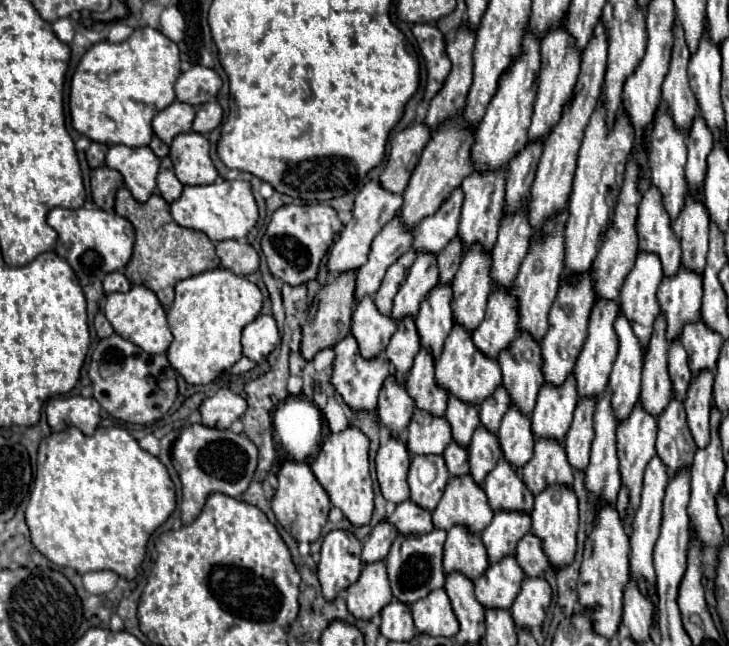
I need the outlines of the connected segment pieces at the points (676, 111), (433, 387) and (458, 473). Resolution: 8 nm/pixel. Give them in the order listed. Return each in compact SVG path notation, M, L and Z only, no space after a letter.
M674 21L672 27L674 33L674 47L672 47L672 61L670 61L670 71L664 79L662 85L662 103L660 109L670 109L672 117L676 121L676 127L688 131L692 125L692 119L696 117L696 97L688 85L688 75L686 75L686 67L688 67L688 59L690 59L690 51L688 45L684 41L684 29L680 25L680 21Z
M420 349L416 361L410 369L406 391L414 399L416 407L434 415L442 417L448 403L448 393L434 383L434 361L428 349Z
M454 441L446 447L444 451L444 461L446 461L446 469L450 473L450 477L462 477L464 473L468 473L468 451L462 449L460 445L456 445Z

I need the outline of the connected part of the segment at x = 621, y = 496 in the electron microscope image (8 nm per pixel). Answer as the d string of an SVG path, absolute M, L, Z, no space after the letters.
M622 485L622 489L618 491L618 499L616 499L616 509L618 509L618 513L620 513L620 519L626 517L628 501L630 501L630 497L628 497L628 489Z

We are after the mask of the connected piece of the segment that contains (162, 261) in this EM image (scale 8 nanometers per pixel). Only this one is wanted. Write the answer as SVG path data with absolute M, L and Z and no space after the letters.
M122 187L116 193L114 209L118 215L126 217L136 229L134 253L124 269L124 275L130 283L152 289L158 295L164 309L172 307L174 287L178 281L220 267L220 259L214 253L214 243L202 231L180 227L170 215L170 205L160 195L154 193L146 203L138 203L132 197L132 193Z

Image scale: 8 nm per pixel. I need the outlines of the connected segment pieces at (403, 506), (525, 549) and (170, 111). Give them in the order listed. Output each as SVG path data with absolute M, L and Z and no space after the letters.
M412 501L400 503L396 511L386 517L386 521L396 525L398 533L430 533L434 529L432 513L414 505Z
M532 533L520 539L516 547L516 561L520 561L520 567L524 569L526 577L542 577L548 569L548 559L542 551L542 541Z
M174 101L170 107L166 107L164 111L160 111L154 117L152 129L166 145L170 145L176 135L186 133L186 131L192 129L194 117L196 117L196 111L194 111L192 105Z

